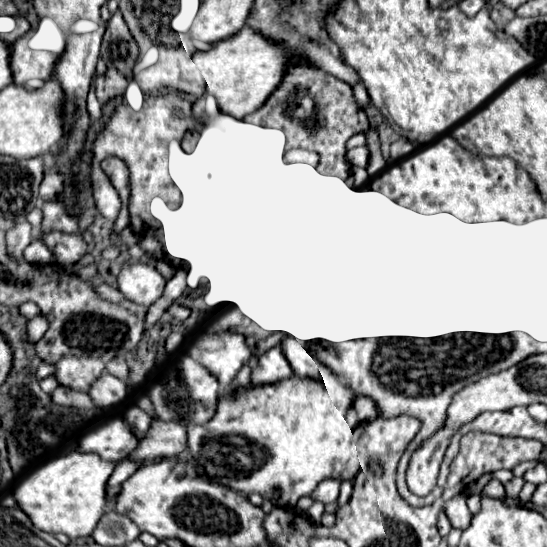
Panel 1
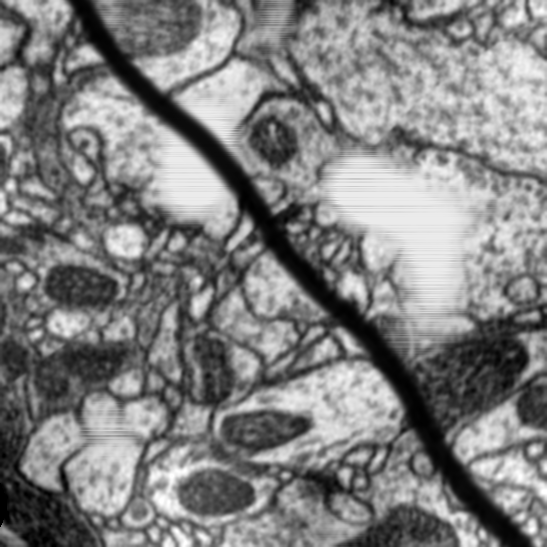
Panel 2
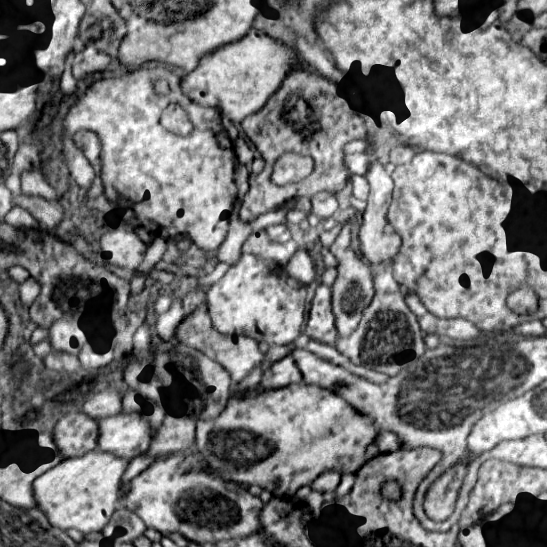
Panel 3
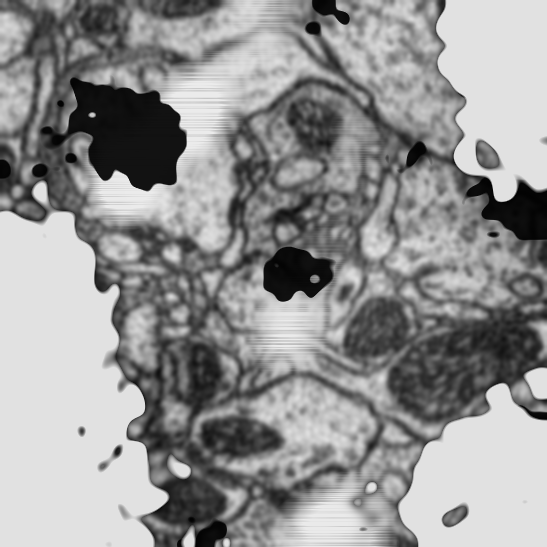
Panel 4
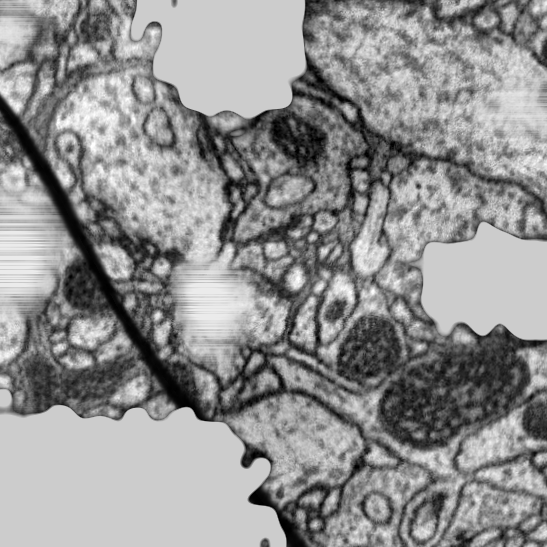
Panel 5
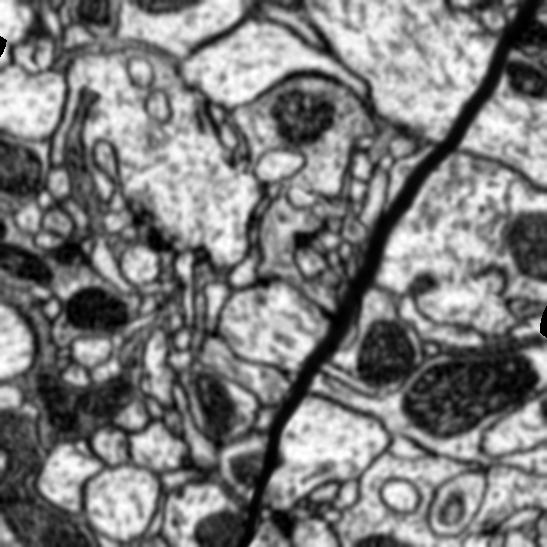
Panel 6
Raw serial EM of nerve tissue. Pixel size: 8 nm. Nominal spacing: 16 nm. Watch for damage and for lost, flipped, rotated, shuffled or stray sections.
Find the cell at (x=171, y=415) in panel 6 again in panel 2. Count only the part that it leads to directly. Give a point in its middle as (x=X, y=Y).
(x=172, y=394)

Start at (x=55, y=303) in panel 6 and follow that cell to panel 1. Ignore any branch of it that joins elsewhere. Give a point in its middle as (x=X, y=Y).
(x=38, y=325)

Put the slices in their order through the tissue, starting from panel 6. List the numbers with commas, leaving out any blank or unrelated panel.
6, 4, 5, 2, 3, 1

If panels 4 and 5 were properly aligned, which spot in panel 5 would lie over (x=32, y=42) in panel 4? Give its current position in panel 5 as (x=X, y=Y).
(x=35, y=46)

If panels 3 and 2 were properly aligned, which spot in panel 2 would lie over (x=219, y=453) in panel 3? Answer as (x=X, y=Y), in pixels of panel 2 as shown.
(x=234, y=438)

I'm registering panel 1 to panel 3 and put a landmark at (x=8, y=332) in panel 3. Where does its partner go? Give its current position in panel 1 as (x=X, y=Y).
(x=14, y=365)

